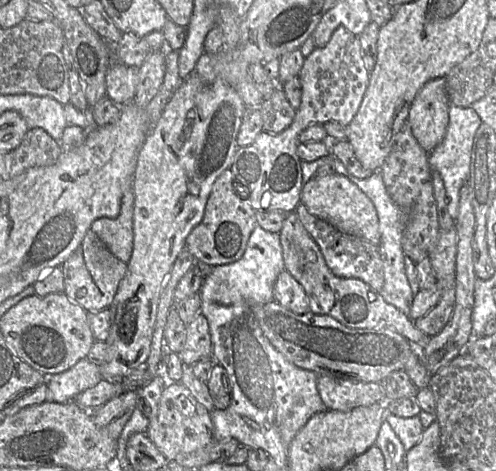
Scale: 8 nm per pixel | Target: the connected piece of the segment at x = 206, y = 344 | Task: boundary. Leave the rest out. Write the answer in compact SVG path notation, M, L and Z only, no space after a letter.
M203 314L186 326L186 340L183 349L177 354L183 364L193 365L205 358L212 358L212 342L209 324Z

